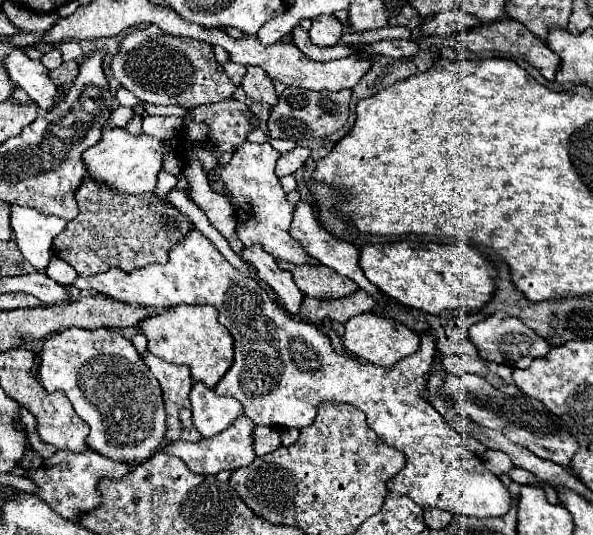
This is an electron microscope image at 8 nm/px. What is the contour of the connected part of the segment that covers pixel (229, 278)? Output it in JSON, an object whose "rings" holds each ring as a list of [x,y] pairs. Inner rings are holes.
{"rings":[[[196,228],[184,242],[170,250],[170,260],[166,264],[150,264],[130,274],[108,270],[88,278],[78,276],[74,286],[78,290],[94,288],[114,300],[150,308],[210,304],[220,312],[220,324],[234,336],[234,364],[214,388],[216,392],[202,382],[192,386],[194,426],[202,436],[212,436],[200,442],[186,442],[186,466],[194,474],[218,474],[220,470],[250,466],[256,458],[252,448],[254,424],[270,428],[304,428],[314,422],[320,402],[350,402],[366,414],[366,422],[378,438],[406,454],[406,466],[386,482],[388,490],[412,498],[420,508],[430,506],[476,518],[482,518],[482,492],[490,492],[490,516],[502,516],[510,510],[510,494],[500,478],[490,474],[482,460],[462,446],[462,436],[422,398],[422,388],[426,388],[424,374],[432,370],[434,356],[430,334],[420,334],[420,350],[402,358],[392,368],[340,356],[314,324],[292,318],[256,280],[230,266],[214,244]]]}

